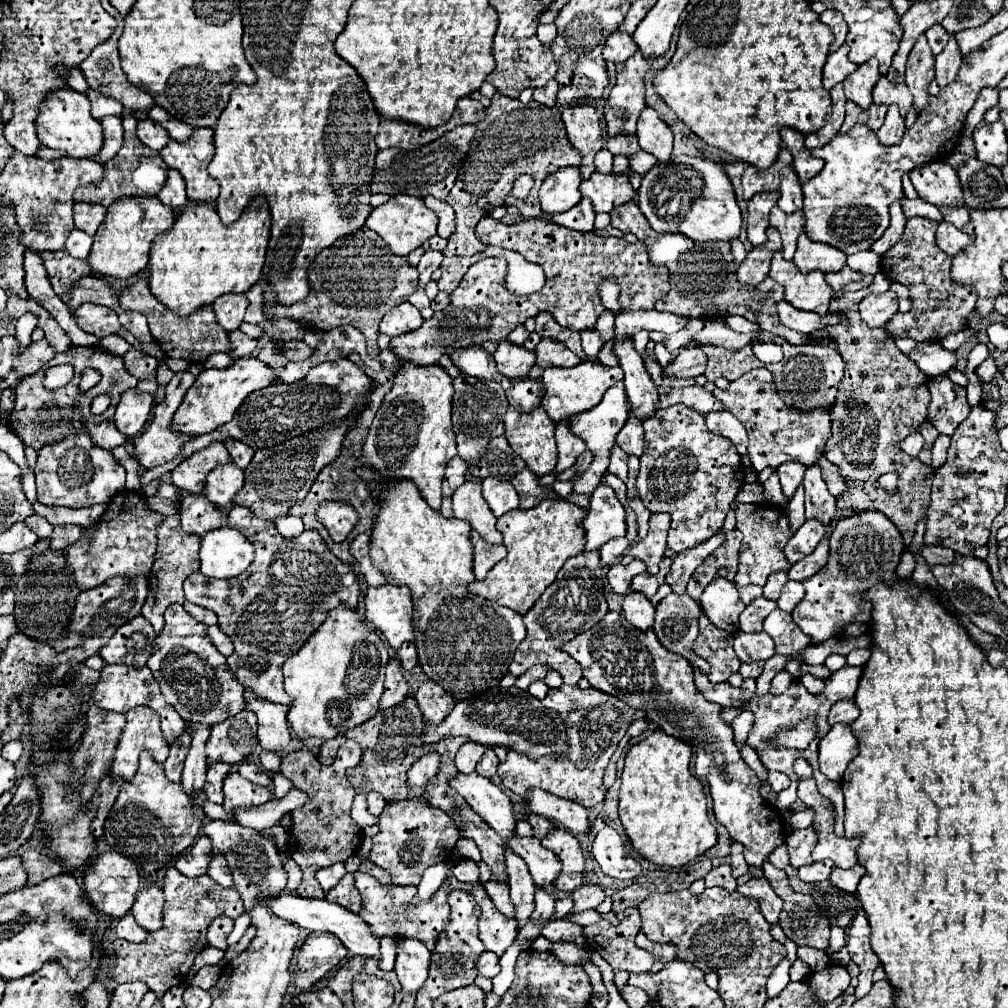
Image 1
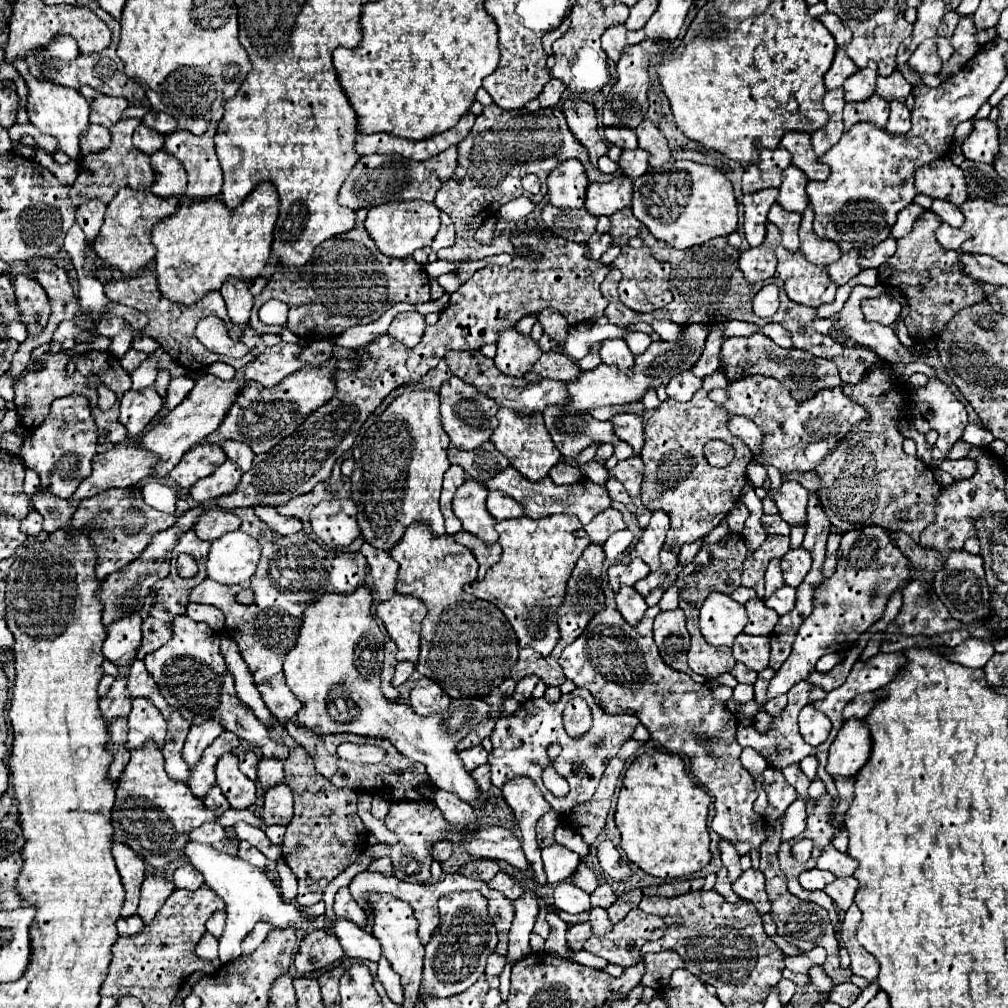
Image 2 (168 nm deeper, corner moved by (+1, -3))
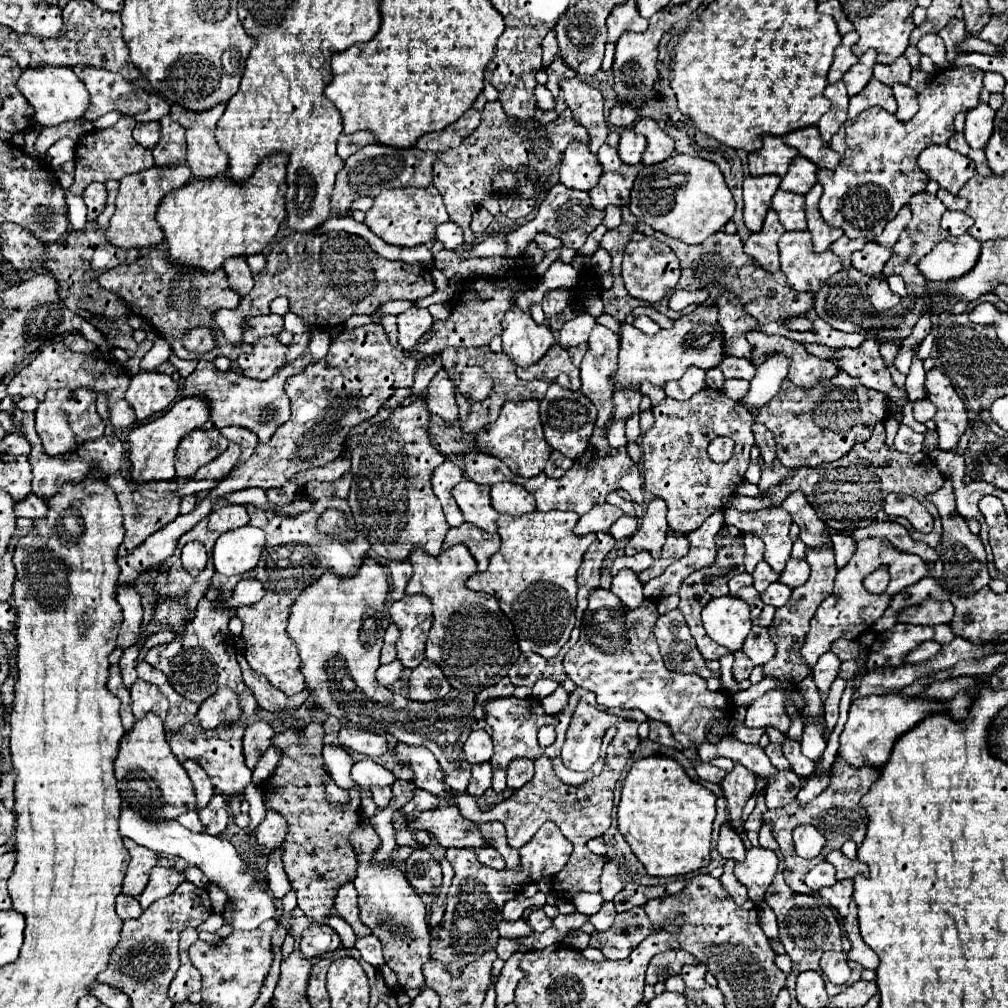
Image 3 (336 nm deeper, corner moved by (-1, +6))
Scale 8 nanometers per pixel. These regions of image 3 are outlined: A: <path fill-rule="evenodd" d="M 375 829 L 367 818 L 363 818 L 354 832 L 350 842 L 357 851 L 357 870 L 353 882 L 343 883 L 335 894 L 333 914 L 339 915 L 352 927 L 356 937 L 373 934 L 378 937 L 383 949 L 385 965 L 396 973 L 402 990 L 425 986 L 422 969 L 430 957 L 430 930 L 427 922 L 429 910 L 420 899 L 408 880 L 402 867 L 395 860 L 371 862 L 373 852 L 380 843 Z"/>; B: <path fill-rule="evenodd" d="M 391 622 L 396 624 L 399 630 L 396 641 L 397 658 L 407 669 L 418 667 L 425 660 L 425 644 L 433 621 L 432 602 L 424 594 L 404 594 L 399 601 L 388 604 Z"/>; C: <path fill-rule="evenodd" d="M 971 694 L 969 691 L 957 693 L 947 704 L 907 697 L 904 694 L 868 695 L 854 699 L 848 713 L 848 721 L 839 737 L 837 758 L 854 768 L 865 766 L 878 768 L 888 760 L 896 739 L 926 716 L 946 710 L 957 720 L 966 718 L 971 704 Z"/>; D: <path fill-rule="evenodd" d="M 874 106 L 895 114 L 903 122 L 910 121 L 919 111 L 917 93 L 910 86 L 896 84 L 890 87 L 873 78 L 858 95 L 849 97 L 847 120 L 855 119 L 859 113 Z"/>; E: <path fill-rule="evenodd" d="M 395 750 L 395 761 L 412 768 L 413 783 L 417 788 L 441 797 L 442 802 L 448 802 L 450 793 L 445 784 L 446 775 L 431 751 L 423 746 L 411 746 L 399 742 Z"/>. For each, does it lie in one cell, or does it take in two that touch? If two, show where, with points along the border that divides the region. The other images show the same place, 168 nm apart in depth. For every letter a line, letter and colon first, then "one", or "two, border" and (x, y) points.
A: two, border (353, 882), (352, 884), (357, 896), (359, 919), (371, 933)
B: one
C: one
D: two, border (892, 87), (892, 94), (896, 102), (895, 114)
E: one

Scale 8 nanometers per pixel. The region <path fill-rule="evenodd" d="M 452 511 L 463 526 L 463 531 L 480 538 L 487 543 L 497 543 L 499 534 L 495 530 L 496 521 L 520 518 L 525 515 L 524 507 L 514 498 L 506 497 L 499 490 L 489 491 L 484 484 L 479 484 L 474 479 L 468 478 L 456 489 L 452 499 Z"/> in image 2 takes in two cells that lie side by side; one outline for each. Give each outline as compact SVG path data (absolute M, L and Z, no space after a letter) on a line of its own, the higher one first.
M468 478L456 489L452 499L452 511L463 526L463 531L487 543L497 543L496 520L487 509L488 492L484 484Z
M499 490L488 492L487 509L496 521L506 521L525 515L524 507L518 501L499 493Z

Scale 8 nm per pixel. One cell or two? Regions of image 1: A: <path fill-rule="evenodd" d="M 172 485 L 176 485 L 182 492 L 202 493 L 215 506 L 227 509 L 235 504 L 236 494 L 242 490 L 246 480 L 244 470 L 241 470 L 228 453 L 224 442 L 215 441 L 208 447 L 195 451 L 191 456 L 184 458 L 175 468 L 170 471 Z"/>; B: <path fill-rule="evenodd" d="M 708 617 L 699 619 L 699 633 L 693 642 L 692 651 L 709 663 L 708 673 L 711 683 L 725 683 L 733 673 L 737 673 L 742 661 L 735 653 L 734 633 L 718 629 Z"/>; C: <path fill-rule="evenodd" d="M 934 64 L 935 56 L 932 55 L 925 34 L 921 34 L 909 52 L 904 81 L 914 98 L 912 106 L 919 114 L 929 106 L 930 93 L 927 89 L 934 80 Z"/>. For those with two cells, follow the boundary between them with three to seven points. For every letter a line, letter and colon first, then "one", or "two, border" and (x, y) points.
A: two, border (231, 461), (218, 464), (208, 473), (204, 483), (204, 491)
B: one
C: one

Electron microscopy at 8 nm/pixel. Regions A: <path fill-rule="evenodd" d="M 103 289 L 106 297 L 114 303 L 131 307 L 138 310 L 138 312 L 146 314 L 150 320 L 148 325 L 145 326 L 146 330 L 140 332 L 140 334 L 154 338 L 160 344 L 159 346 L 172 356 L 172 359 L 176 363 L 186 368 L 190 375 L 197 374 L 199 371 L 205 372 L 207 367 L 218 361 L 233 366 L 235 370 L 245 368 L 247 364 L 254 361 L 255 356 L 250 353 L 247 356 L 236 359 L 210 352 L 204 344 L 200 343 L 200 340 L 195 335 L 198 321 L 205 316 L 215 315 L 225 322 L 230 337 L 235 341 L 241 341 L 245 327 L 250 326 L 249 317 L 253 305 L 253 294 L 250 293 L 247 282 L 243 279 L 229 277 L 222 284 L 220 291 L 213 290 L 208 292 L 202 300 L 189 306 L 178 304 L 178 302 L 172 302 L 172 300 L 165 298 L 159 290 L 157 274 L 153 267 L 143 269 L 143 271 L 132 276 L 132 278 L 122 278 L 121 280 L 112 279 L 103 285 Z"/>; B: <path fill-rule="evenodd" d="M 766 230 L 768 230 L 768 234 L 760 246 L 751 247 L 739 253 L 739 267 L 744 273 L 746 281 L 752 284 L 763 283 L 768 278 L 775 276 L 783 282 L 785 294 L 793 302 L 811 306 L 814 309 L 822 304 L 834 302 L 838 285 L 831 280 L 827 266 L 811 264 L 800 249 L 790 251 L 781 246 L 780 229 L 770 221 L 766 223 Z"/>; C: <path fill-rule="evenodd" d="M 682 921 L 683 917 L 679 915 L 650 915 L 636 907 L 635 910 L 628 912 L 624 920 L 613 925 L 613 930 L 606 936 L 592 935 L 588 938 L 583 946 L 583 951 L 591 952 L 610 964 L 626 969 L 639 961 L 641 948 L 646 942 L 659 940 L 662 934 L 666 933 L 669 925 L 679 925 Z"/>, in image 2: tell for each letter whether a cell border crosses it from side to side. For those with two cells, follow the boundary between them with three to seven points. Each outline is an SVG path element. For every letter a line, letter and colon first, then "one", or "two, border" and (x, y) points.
A: two, border (220, 291), (229, 319), (235, 324), (248, 323)
B: two, border (780, 245), (774, 250), (776, 258), (775, 275)
C: one

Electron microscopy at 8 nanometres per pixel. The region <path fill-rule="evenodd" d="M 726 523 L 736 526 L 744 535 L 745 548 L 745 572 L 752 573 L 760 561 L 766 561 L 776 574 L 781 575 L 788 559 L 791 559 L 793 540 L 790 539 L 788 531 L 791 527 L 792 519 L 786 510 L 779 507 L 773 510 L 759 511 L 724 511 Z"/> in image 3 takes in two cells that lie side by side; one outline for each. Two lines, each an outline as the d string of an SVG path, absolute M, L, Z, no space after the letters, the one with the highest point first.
M779 507L773 510L724 511L726 523L736 526L741 533L752 532L764 541L763 561L770 565L776 574L781 575L788 559L791 559L793 540L788 531L792 519L786 510Z
M748 532L743 536L745 548L745 572L751 574L756 565L758 565L760 561L763 561L765 550L764 541L761 541L760 537L755 536L752 532Z

